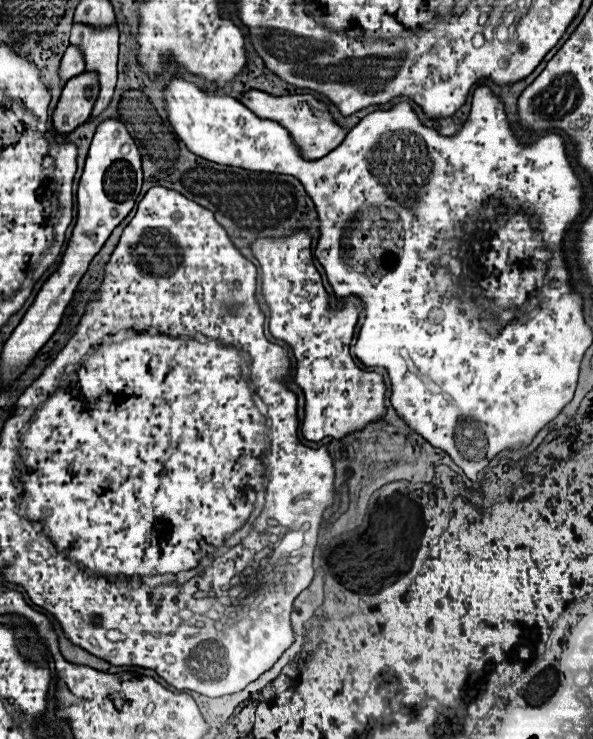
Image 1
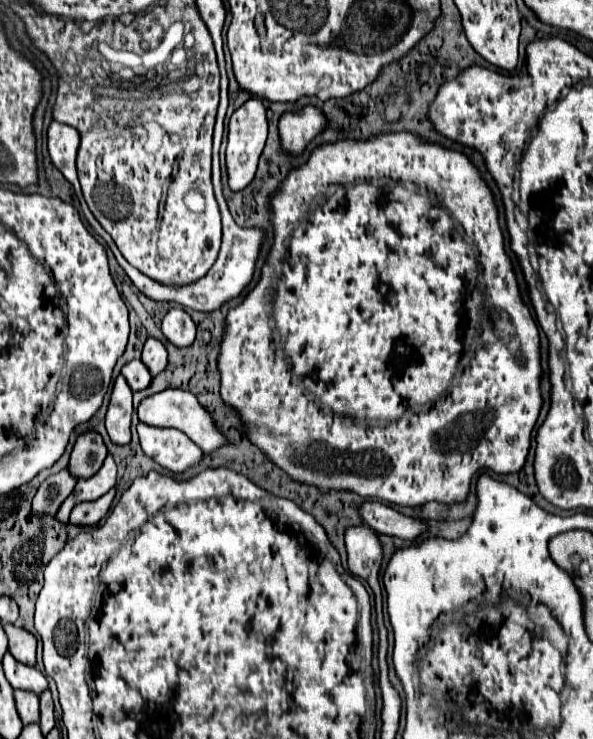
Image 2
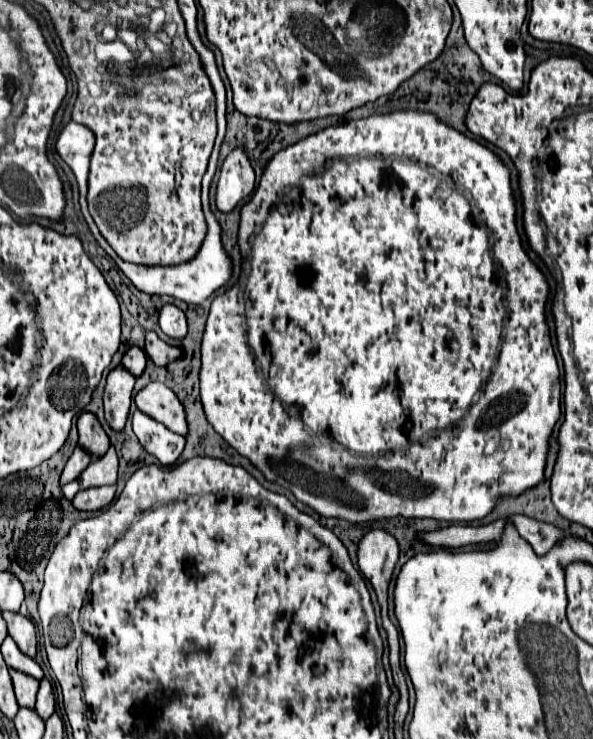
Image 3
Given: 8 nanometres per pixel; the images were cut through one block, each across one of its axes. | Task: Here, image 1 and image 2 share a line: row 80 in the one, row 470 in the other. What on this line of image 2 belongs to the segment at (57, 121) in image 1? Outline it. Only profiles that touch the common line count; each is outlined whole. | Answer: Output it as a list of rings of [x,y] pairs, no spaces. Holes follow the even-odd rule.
[[[98,432],[80,434],[70,454],[68,472],[74,478],[90,478],[100,470],[104,458],[106,458],[106,446],[102,442],[102,436]]]

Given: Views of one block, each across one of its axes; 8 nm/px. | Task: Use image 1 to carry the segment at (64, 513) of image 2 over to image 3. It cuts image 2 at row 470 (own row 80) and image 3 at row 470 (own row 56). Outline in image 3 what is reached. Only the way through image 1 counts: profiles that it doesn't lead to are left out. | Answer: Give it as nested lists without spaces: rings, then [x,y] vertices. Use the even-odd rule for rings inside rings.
[[[110,448],[102,458],[92,460],[88,464],[88,468],[80,474],[80,478],[66,484],[62,488],[62,492],[68,500],[72,500],[76,496],[76,492],[80,492],[80,490],[116,484],[116,474],[118,474],[118,456],[116,456],[116,450]]]

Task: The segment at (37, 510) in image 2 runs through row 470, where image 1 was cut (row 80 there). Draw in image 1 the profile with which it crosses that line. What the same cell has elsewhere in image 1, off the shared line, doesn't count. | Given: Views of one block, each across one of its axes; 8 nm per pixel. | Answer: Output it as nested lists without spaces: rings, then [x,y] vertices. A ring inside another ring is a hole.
[[[68,46],[68,50],[64,52],[62,56],[62,62],[60,62],[60,80],[62,84],[66,84],[70,78],[78,76],[84,72],[84,58],[82,58],[82,52],[78,52],[74,46]]]

